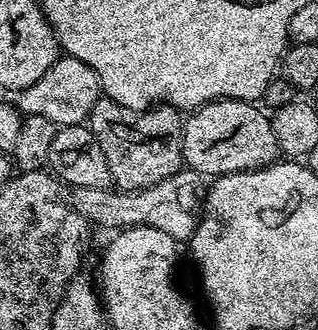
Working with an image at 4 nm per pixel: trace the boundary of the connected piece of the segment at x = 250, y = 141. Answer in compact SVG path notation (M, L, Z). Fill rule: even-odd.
M219 100L192 110L182 124L181 150L186 168L215 179L223 174L262 169L278 160L281 152L272 120L257 108L252 102Z

